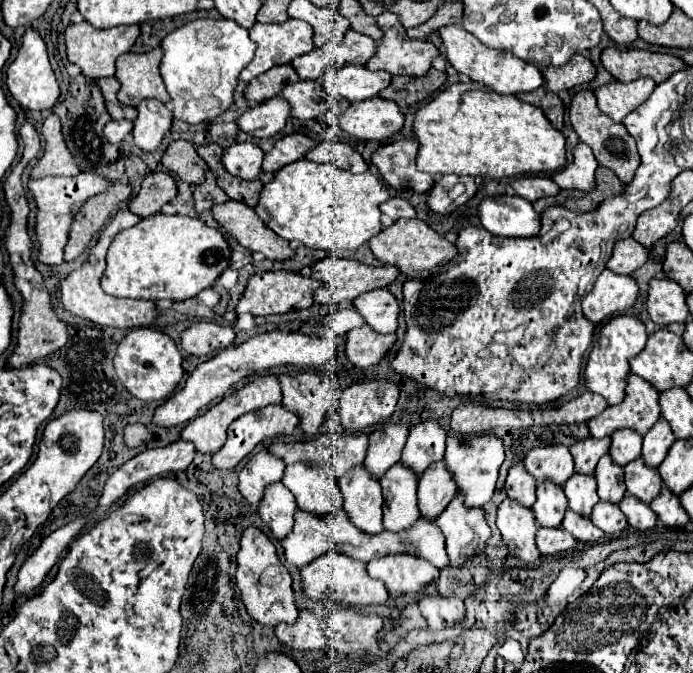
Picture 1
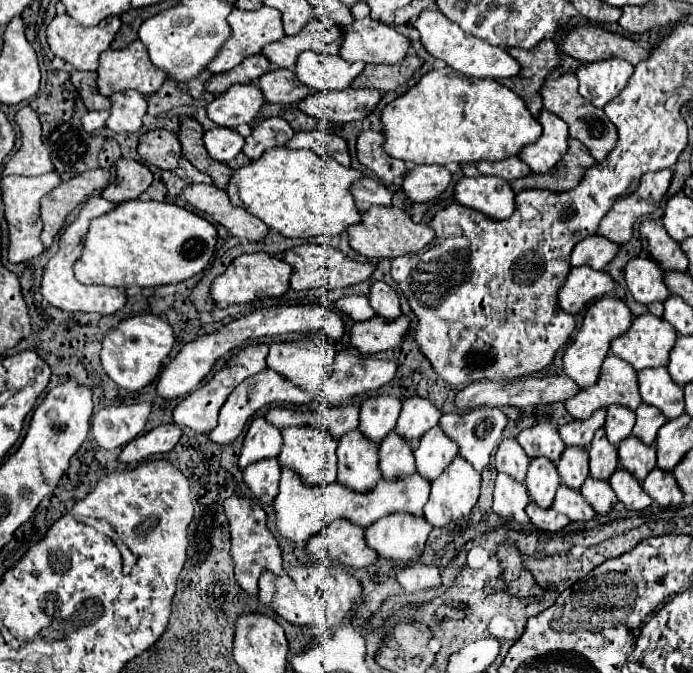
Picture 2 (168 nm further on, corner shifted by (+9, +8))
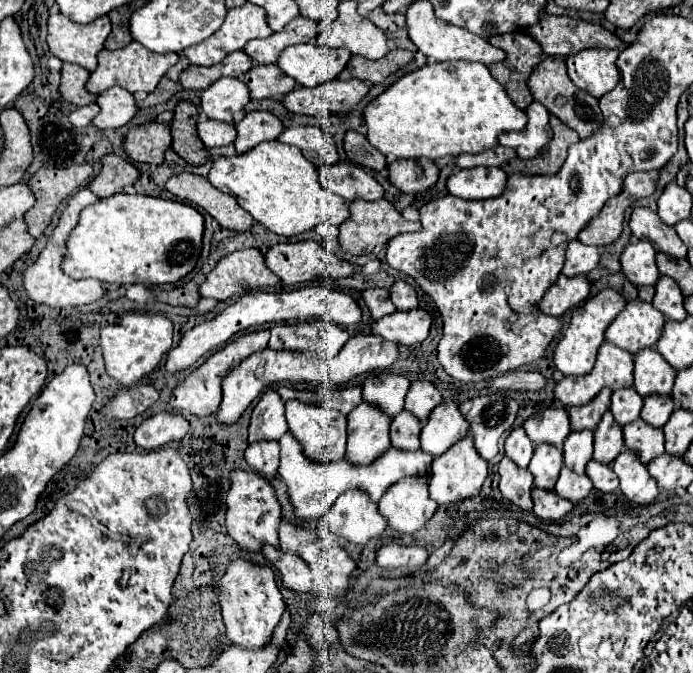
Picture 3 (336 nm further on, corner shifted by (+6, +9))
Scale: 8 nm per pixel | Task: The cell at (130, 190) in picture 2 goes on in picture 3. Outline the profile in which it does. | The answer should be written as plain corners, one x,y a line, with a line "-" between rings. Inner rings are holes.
118,155
102,157
102,173
90,183
96,197
104,199
114,193
122,193
126,185
134,185
140,179
140,171

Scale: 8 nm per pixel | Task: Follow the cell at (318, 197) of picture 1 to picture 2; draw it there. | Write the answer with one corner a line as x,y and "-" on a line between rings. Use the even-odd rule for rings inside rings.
277,146
259,160
237,168
225,188
231,202
261,218
269,228
287,238
337,236
347,226
361,220
361,212
351,198
351,184
361,178
359,170
345,168
331,158
319,158
309,150

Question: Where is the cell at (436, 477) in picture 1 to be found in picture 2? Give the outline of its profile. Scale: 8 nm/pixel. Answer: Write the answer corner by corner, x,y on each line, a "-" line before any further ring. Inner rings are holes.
435,424
431,430
427,430
427,434
423,434
415,450
417,472
427,480
435,480
453,462
457,450
457,442
453,438
447,438
441,426

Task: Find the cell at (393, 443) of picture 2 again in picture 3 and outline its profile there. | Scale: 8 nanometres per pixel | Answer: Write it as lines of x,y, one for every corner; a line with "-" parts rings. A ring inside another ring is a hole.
402,411
390,423
390,443
400,451
418,451
420,443
420,421
410,417
410,413

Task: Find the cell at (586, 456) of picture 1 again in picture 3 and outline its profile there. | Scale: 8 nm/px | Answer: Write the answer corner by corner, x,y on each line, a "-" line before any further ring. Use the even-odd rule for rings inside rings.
604,389
604,393
598,393
598,397
594,397
594,401
590,401
590,405
582,405
582,407
570,407
568,415
570,415
570,429
572,431
584,431
590,429
594,431
598,421
602,419
602,415
610,409
610,389

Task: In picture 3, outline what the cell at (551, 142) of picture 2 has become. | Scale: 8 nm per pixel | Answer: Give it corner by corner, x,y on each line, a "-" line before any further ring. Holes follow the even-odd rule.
532,103
526,109
528,115
528,125
524,131
518,133
504,133
498,137
500,145
516,149
520,159
534,159
540,155
546,145
550,143
548,131
550,131
550,111
542,103

